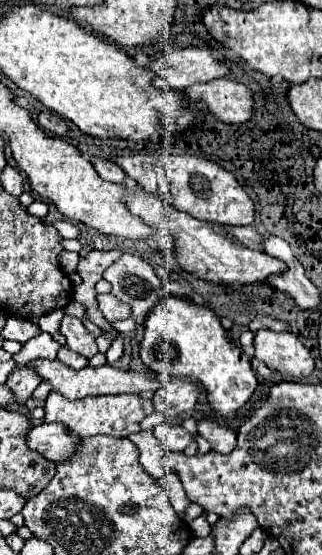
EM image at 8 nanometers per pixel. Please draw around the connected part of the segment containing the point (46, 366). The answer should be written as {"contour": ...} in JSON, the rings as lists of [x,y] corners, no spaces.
{"contour":[[[35,359],[29,361],[27,367],[31,371],[35,371],[39,375],[41,381],[47,381],[51,385],[53,391],[59,391],[65,399],[73,401],[73,399],[85,399],[85,397],[93,397],[93,395],[117,395],[117,393],[139,393],[145,389],[153,389],[153,379],[139,375],[139,373],[131,373],[131,371],[123,371],[123,369],[115,369],[111,365],[101,365],[101,367],[83,367],[83,369],[69,369],[59,361],[49,361],[49,359]]]}

